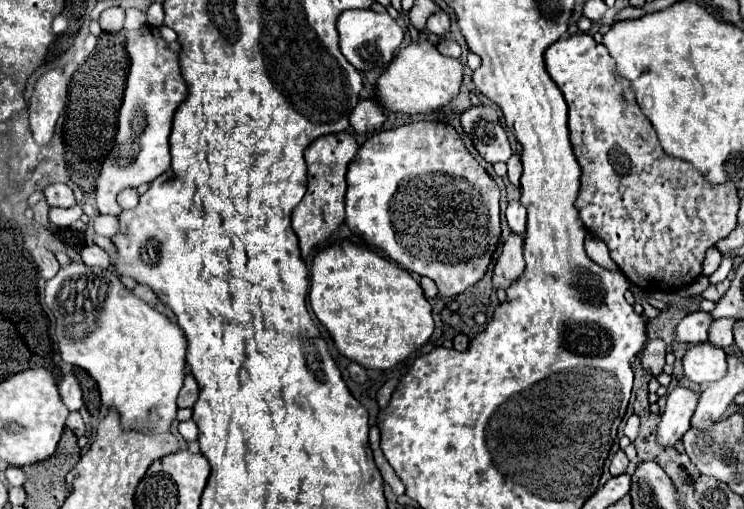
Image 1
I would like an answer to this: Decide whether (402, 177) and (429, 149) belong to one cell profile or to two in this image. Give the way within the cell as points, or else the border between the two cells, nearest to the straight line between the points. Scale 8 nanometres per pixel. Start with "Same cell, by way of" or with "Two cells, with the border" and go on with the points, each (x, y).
Same cell, by way of (422, 166)

